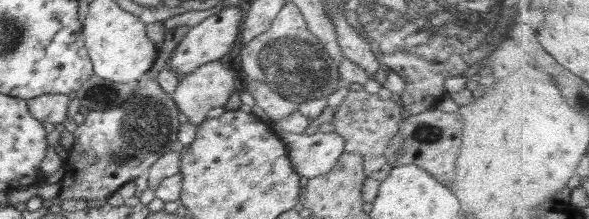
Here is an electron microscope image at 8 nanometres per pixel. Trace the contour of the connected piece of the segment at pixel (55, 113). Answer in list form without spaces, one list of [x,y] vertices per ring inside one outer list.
[[[48,94],[27,100],[30,114],[42,122],[51,122],[61,128],[62,123],[67,119],[68,105],[70,103],[68,95]]]

